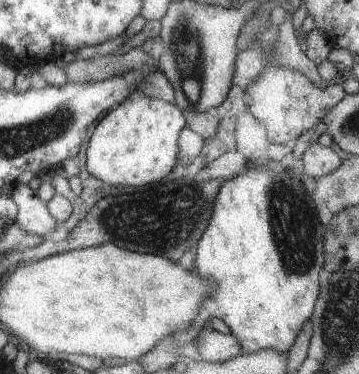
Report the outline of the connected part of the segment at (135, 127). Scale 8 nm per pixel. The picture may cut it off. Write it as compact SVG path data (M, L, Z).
M129 95L109 108L95 126L86 146L86 171L110 185L144 189L174 174L177 161L177 134L185 126L180 108L168 101Z

